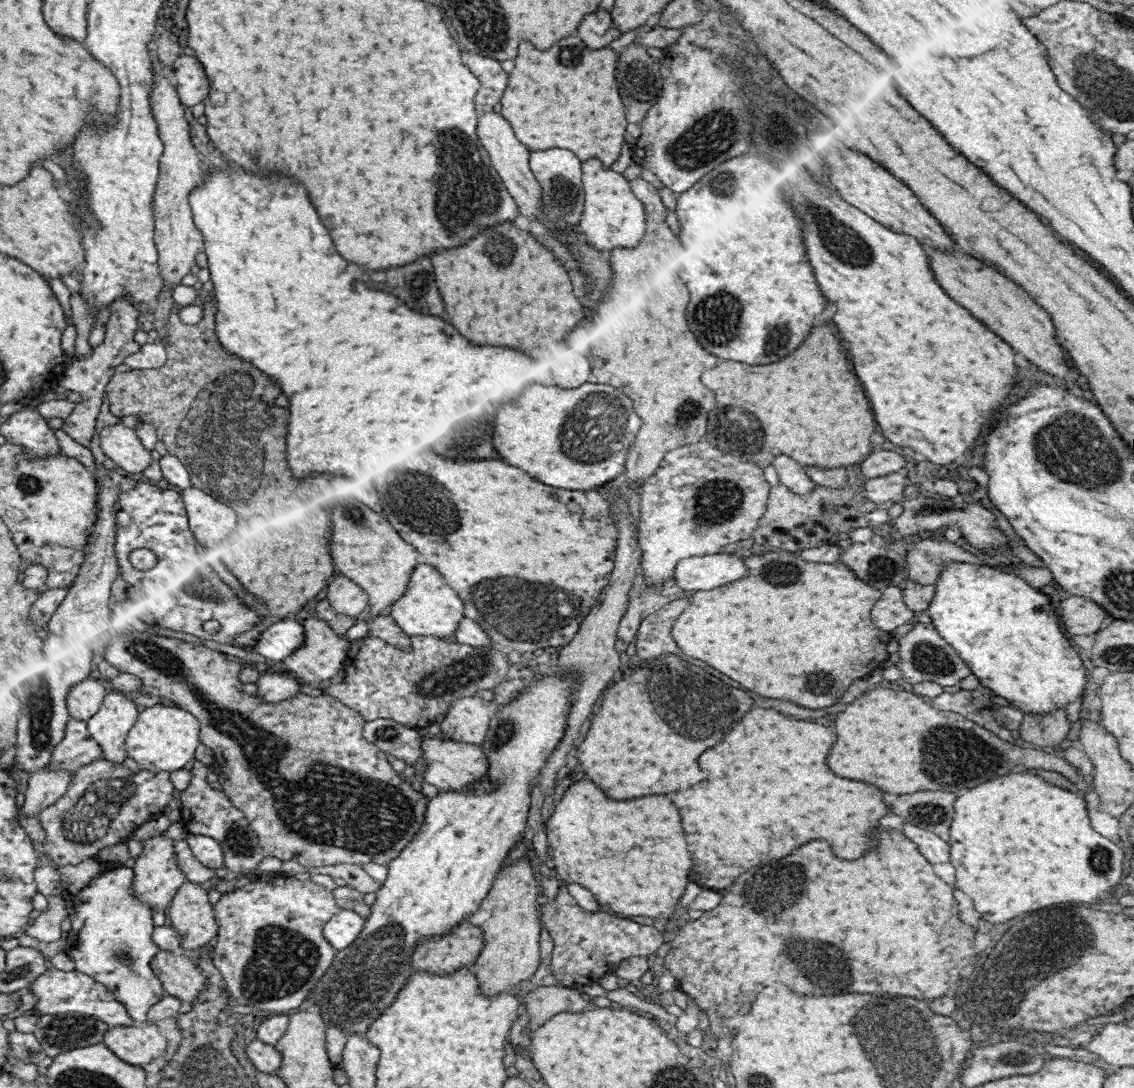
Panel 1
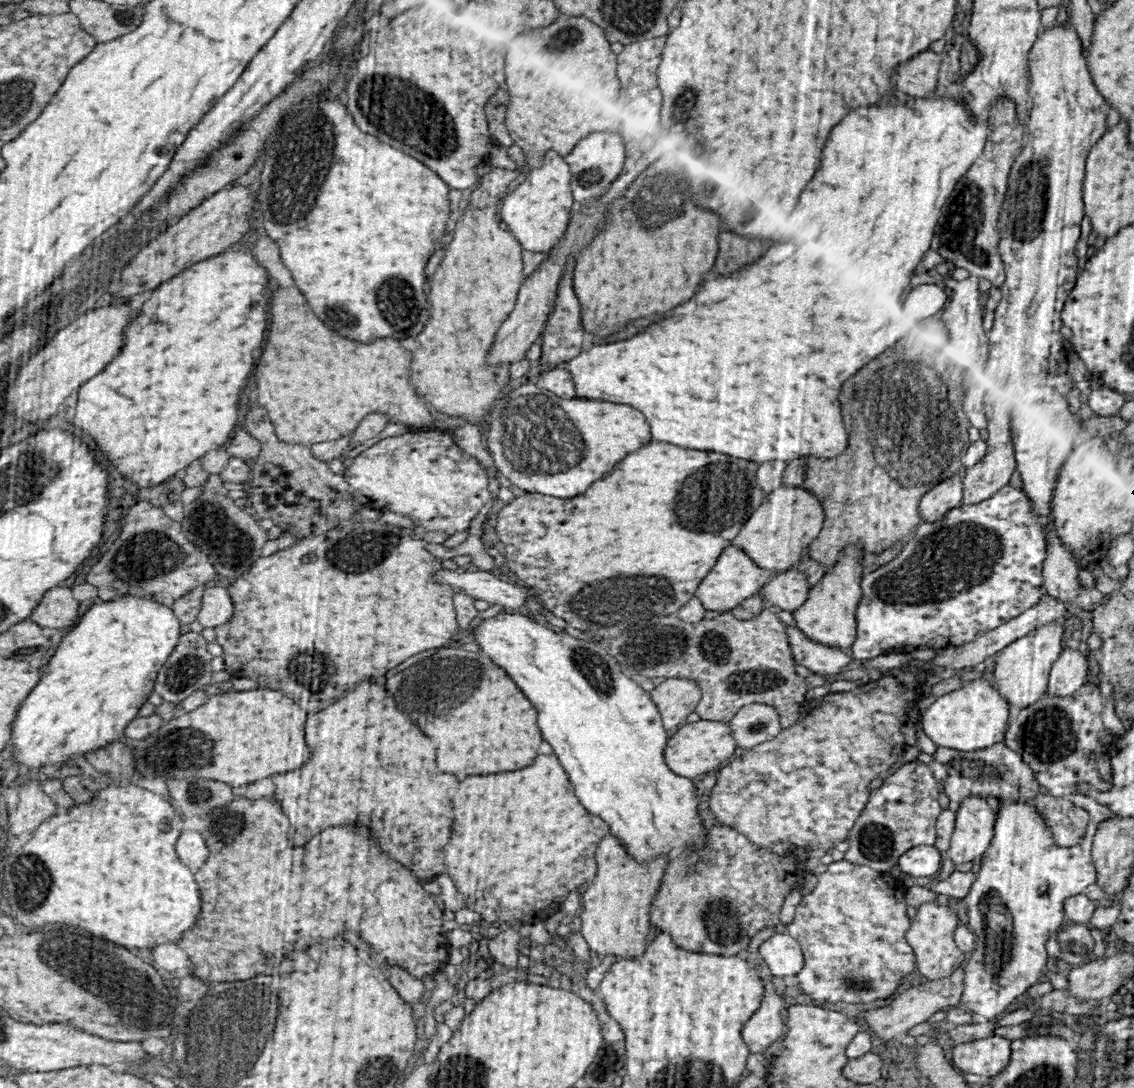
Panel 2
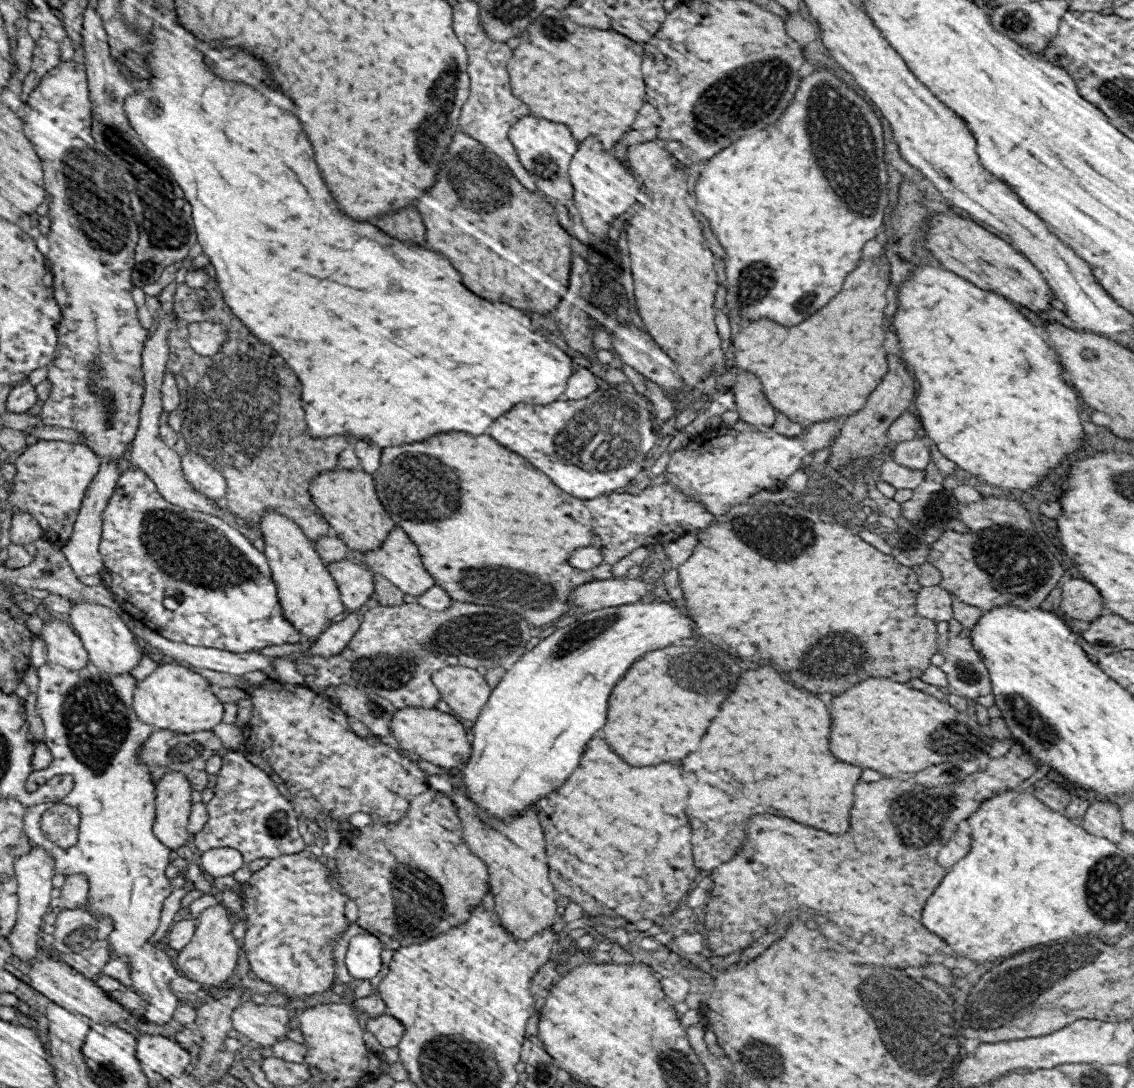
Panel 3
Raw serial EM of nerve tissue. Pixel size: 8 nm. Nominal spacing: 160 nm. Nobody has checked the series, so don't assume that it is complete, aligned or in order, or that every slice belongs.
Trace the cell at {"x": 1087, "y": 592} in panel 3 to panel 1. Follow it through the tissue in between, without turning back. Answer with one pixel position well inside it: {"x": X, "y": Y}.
{"x": 1080, "y": 617}

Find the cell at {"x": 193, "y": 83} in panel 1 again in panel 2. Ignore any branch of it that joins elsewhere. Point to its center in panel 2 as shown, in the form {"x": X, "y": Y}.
{"x": 918, "y": 77}

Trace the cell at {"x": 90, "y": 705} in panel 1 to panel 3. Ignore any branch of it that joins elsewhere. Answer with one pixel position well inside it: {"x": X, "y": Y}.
{"x": 65, "y": 647}

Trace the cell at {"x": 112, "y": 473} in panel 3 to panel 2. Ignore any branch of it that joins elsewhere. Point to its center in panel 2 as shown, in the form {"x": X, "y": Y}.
{"x": 1060, "y": 572}

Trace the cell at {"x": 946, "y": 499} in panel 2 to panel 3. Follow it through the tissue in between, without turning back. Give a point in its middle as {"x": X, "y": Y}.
{"x": 197, "y": 470}

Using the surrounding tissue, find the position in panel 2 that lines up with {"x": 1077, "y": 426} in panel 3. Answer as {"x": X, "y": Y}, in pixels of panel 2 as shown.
{"x": 63, "y": 431}

